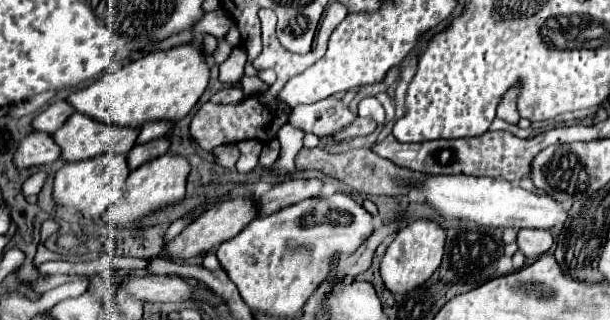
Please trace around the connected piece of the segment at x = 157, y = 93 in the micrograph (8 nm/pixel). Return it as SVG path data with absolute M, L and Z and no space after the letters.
M197 44L175 46L169 50L155 50L145 54L121 70L109 74L105 72L99 80L83 90L71 92L67 104L77 112L113 126L143 128L151 120L179 122L197 104L209 82L209 64Z

